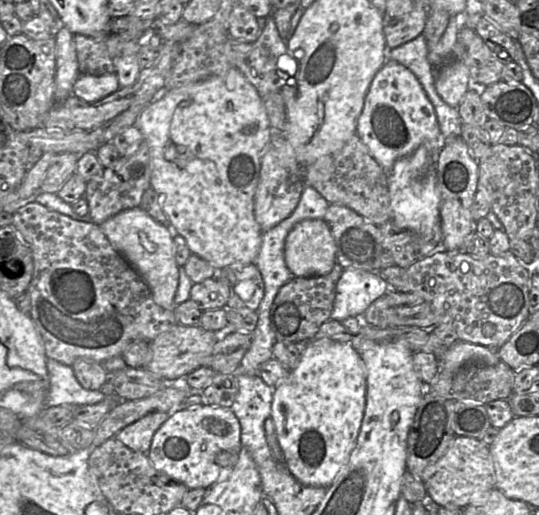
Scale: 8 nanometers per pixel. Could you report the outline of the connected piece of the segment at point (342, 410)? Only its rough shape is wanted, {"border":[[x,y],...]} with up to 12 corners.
{"border":[[312,339],[274,386],[283,461],[329,487],[366,407],[349,343]]}

